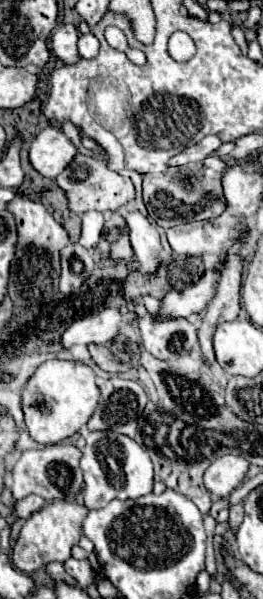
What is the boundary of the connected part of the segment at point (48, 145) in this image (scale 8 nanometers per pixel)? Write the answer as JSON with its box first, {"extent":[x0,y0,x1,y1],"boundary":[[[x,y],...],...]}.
{"extent":[28,126,76,178],"boundary":[[[46,126],[30,144],[28,160],[36,172],[46,178],[56,178],[76,156],[74,144],[64,136],[62,130]]]}

